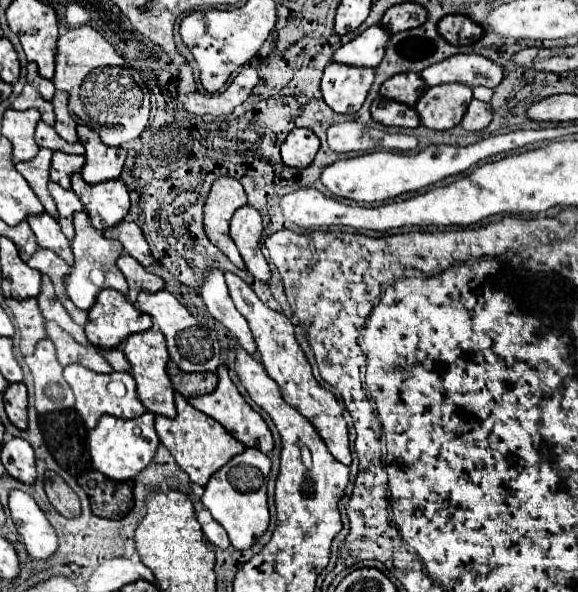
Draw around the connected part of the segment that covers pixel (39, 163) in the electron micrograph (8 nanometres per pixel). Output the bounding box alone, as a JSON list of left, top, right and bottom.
[16,149,58,219]

